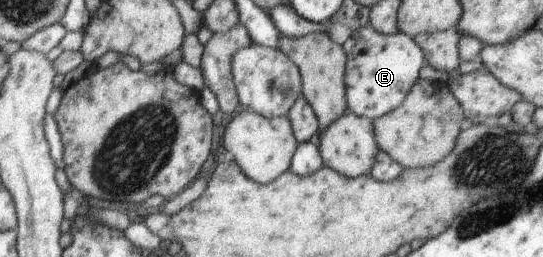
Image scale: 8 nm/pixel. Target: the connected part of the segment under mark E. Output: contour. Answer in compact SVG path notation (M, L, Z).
M370 24L354 29L341 46L347 55L343 83L348 111L369 120L400 106L425 64L422 50L411 37L400 32L383 35Z

